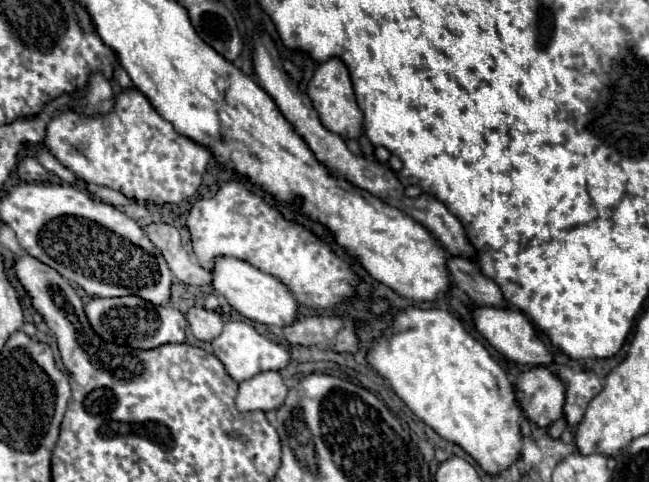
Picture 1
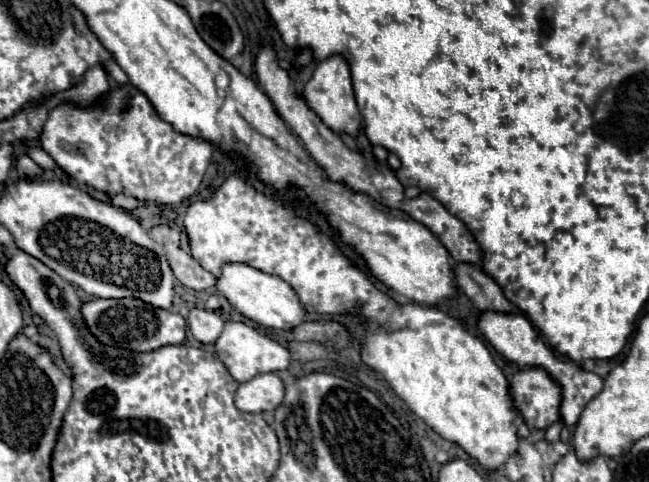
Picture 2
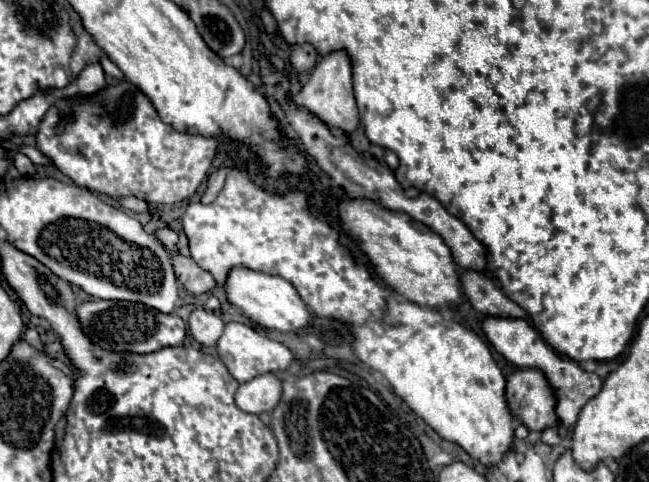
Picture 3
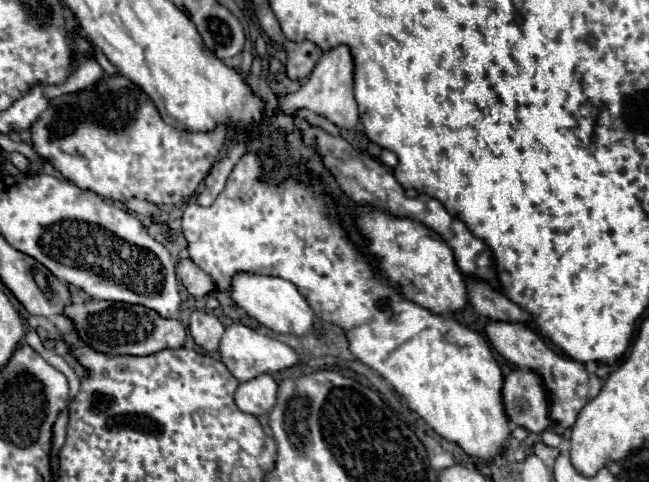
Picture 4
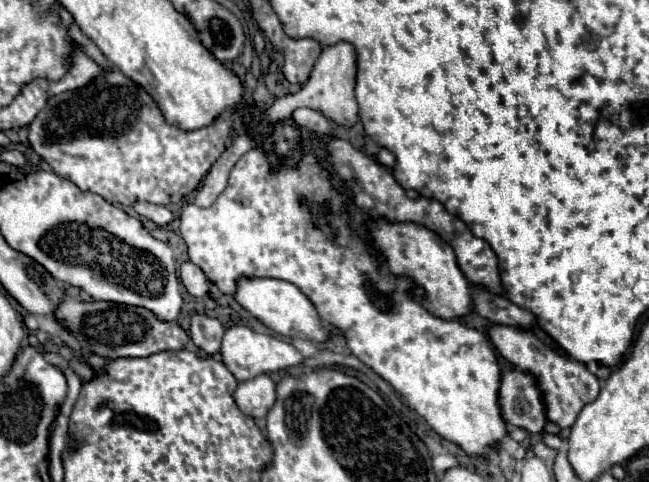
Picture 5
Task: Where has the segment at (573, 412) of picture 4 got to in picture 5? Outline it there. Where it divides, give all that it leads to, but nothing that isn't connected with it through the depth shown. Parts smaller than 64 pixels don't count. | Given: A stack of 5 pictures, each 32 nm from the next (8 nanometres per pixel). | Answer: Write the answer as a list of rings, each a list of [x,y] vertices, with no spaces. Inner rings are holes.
[[[492,324],[488,328],[488,336],[490,336],[494,348],[510,364],[536,376],[538,386],[544,394],[546,418],[556,422],[560,428],[570,428],[574,424],[578,412],[598,396],[598,392],[600,392],[598,378],[592,372],[588,372],[582,362],[570,360],[568,356],[558,354],[552,348],[548,348],[534,332],[522,330],[522,328],[512,328],[512,326],[502,326],[502,324]]]

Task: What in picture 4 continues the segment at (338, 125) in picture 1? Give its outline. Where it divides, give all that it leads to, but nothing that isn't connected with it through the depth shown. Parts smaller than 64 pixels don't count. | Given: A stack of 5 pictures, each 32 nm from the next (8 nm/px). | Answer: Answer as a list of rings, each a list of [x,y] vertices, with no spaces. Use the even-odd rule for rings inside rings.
[[[338,46],[334,50],[328,50],[320,56],[308,82],[298,92],[286,94],[280,100],[280,108],[284,110],[284,114],[292,114],[292,110],[306,108],[318,116],[324,116],[326,120],[330,120],[338,128],[352,130],[358,124],[358,106],[356,106],[354,90],[352,90],[354,88],[352,74],[354,74],[354,62],[352,62],[348,46]]]

